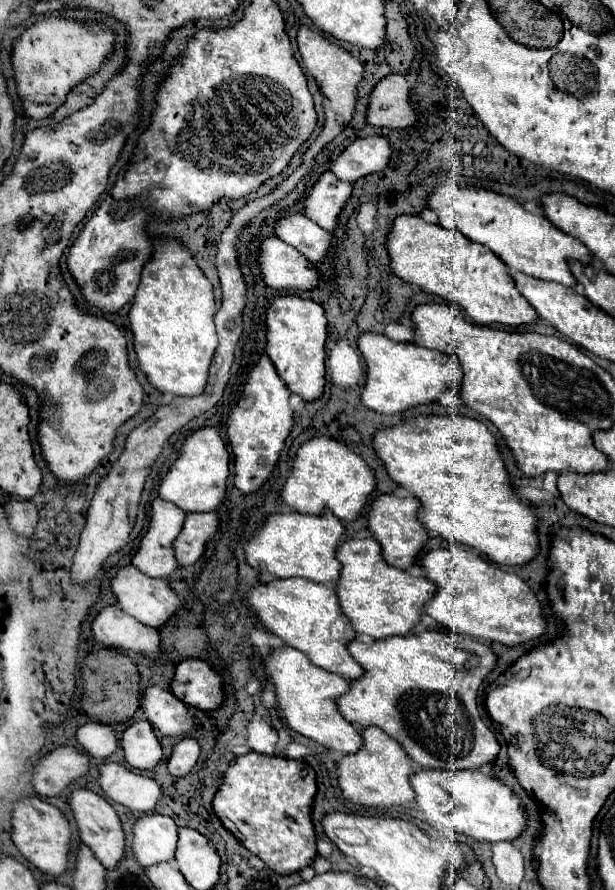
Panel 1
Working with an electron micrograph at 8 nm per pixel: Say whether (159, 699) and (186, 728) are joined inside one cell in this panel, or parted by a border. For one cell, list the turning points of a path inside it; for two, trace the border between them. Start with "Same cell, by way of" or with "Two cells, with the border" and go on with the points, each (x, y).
Same cell, by way of (174, 724)

